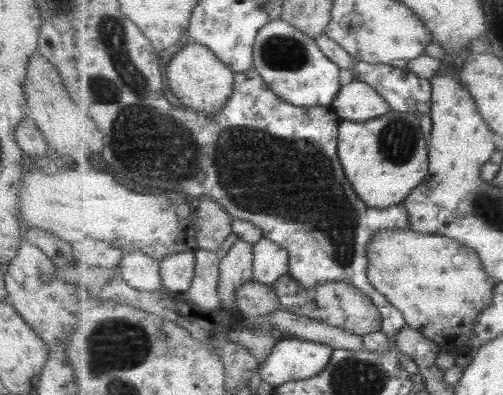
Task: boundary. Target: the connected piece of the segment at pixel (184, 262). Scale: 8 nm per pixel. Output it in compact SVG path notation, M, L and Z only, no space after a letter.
M180 251L160 260L163 286L173 295L188 295L196 277L195 251Z

